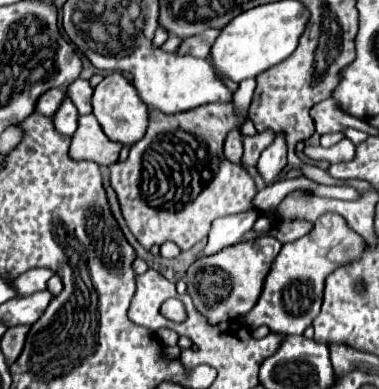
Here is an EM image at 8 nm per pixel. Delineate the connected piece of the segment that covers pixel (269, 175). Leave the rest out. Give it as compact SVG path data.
M276 135L274 143L260 155L256 169L264 179L264 185L272 185L284 167L286 167L286 141L282 135Z

